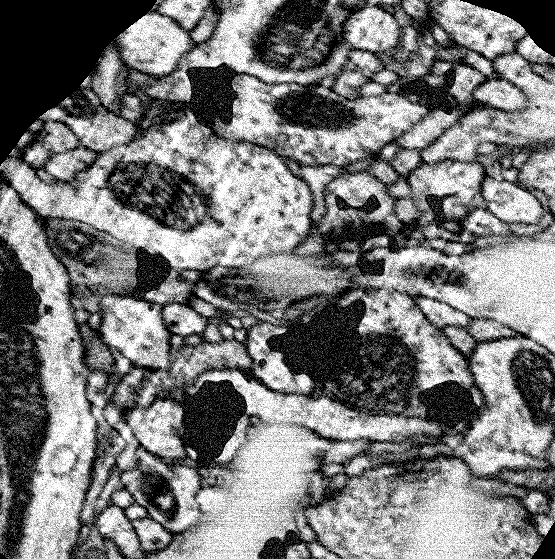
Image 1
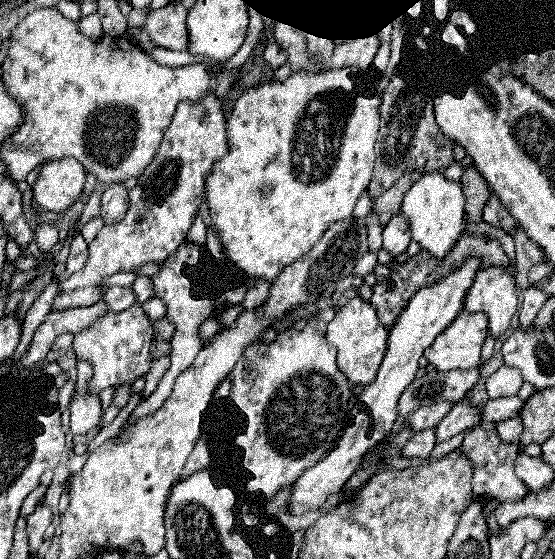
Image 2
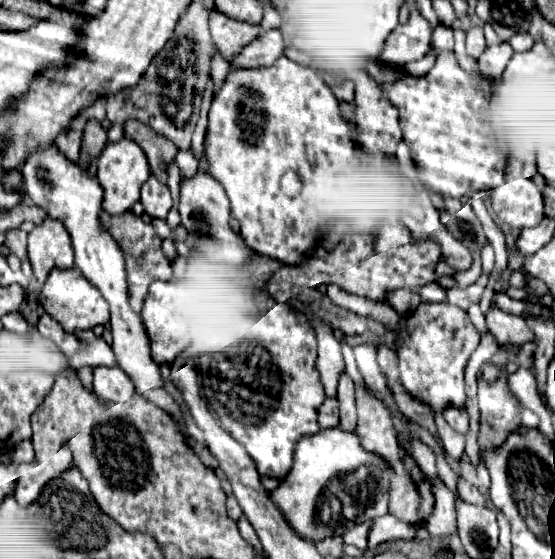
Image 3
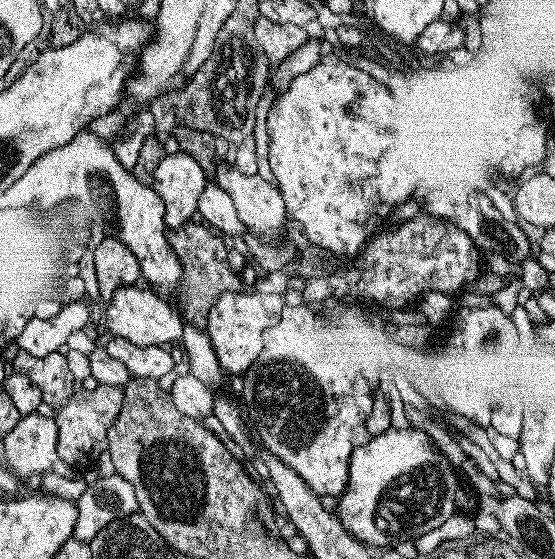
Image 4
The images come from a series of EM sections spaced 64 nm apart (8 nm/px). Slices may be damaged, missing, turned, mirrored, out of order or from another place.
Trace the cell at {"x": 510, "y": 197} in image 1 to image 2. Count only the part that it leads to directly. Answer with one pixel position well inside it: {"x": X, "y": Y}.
{"x": 84, "y": 408}

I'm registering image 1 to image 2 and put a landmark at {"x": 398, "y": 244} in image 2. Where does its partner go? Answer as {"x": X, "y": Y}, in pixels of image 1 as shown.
{"x": 184, "y": 326}

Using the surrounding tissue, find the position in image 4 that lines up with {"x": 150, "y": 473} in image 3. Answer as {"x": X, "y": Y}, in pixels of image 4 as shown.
{"x": 203, "y": 501}

